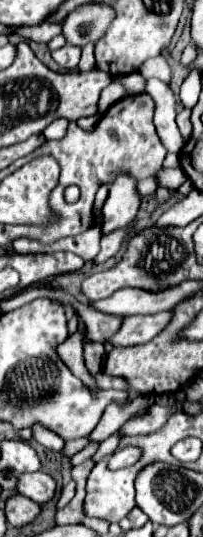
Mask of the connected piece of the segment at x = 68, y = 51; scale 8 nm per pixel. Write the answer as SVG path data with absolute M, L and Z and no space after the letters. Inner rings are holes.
M65 45L65 47L61 47L61 49L57 49L57 51L53 51L51 53L51 57L55 59L55 63L59 65L59 67L63 67L63 69L75 69L77 67L77 63L79 63L79 59L81 59L81 47L75 47L75 45Z

